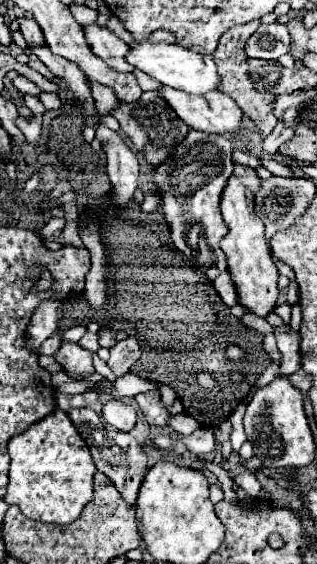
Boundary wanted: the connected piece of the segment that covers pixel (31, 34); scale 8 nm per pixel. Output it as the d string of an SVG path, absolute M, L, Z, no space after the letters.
M18 18L18 20L20 20L20 32L24 34L24 38L28 42L28 48L46 46L42 30L40 30L40 26L34 20L28 20L28 18Z

